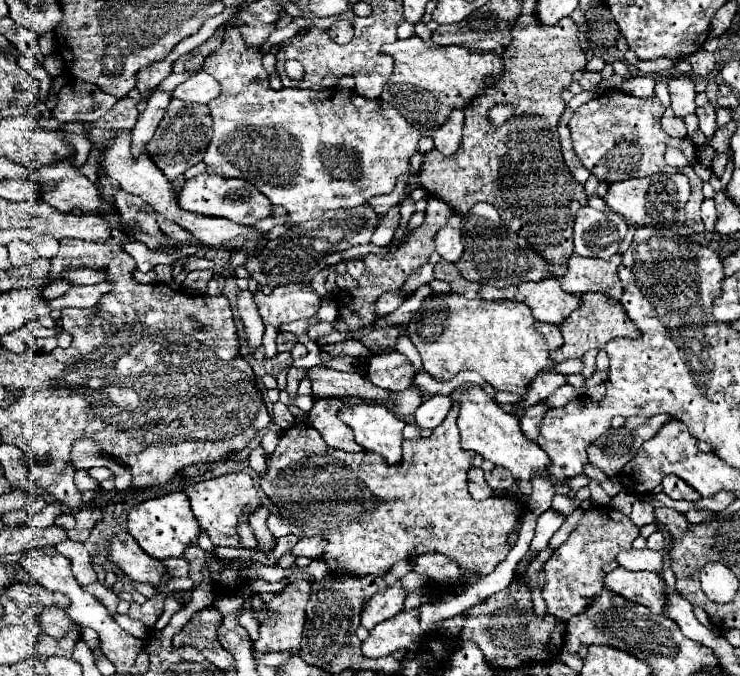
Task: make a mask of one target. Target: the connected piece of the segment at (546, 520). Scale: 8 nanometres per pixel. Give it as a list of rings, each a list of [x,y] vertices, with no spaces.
[[[547,510],[543,512],[539,518],[537,518],[537,528],[535,528],[535,538],[531,542],[529,552],[527,554],[535,554],[535,552],[541,552],[551,536],[559,530],[559,526],[565,522],[565,518],[561,514],[557,514],[555,510]]]

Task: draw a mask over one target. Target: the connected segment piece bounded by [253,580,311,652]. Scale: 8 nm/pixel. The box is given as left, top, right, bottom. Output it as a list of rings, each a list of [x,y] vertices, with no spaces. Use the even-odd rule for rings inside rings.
[[[306,580],[289,582],[283,594],[265,604],[279,610],[279,618],[275,622],[263,622],[259,628],[259,640],[253,644],[255,650],[279,652],[287,648],[299,648],[310,590],[311,584]]]

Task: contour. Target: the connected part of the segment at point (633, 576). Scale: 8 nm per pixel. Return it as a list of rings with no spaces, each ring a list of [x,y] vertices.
[[[619,566],[605,576],[605,588],[647,606],[653,614],[663,614],[667,608],[665,580],[655,572],[629,572]]]

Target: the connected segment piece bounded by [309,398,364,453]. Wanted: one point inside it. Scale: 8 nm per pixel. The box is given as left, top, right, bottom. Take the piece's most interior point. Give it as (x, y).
(324, 416)

